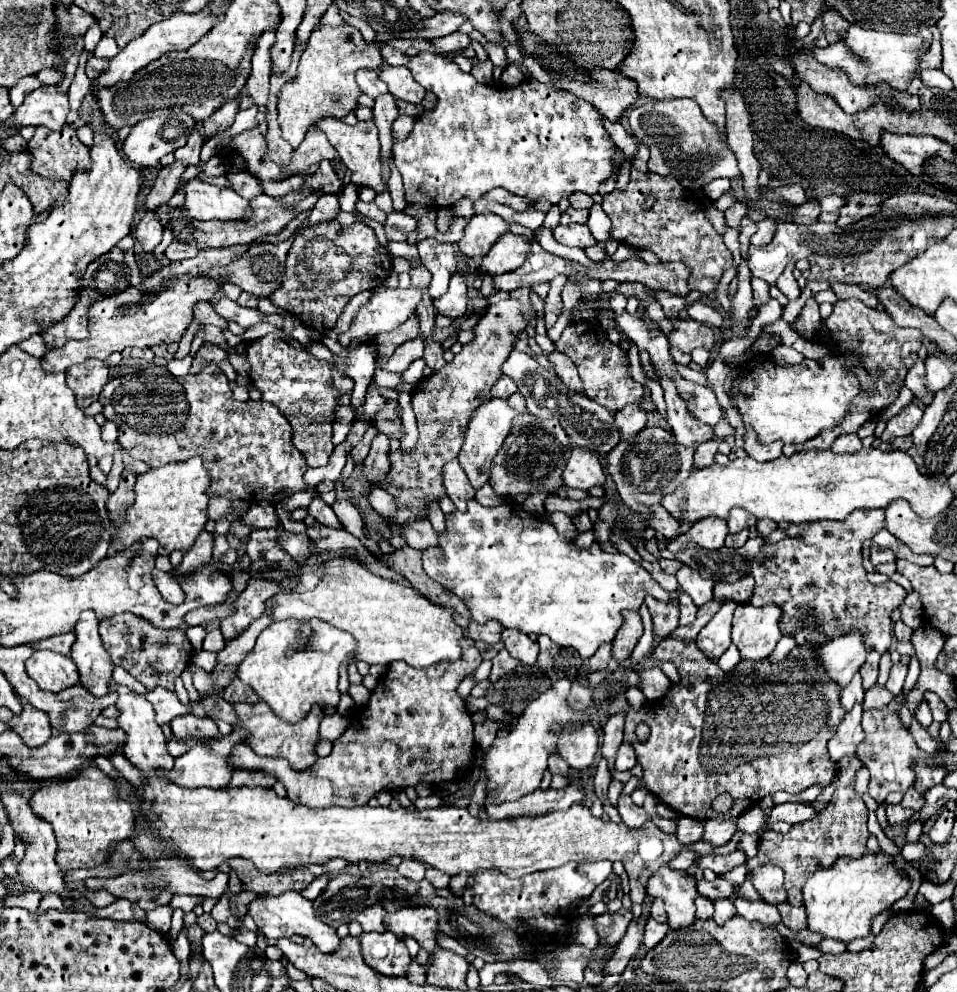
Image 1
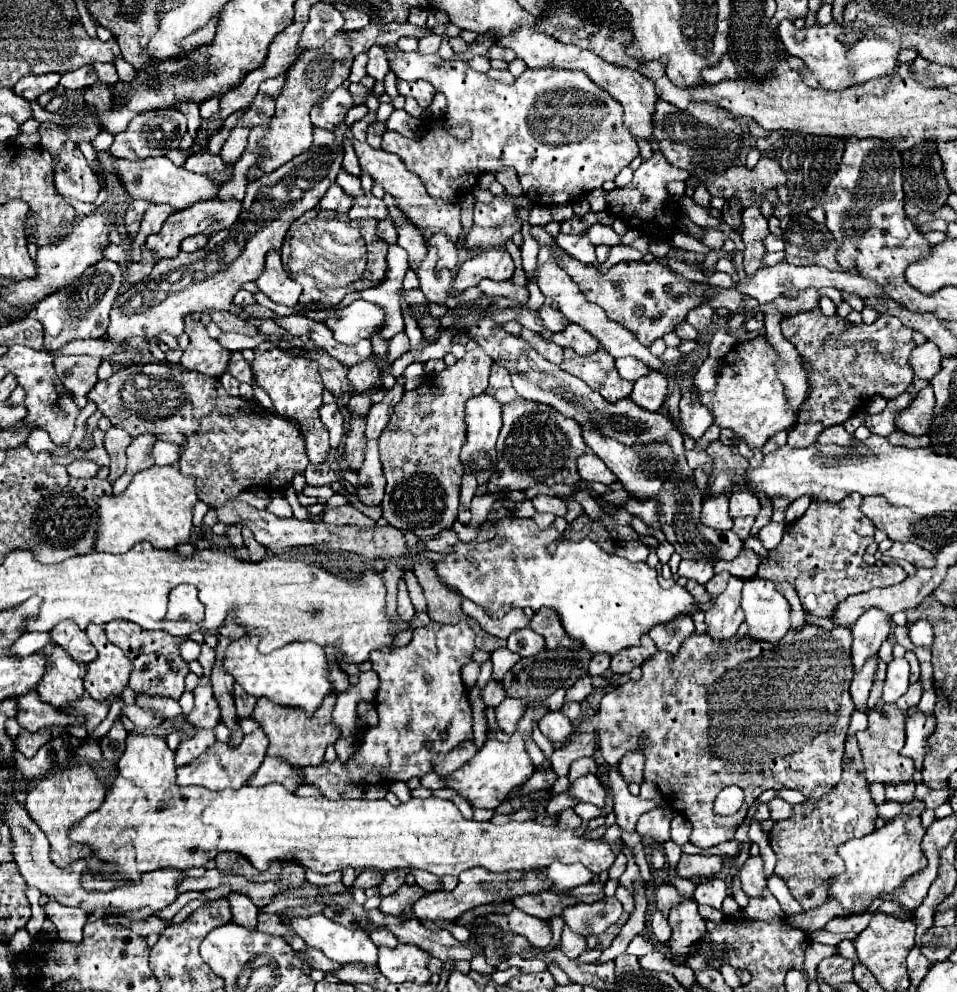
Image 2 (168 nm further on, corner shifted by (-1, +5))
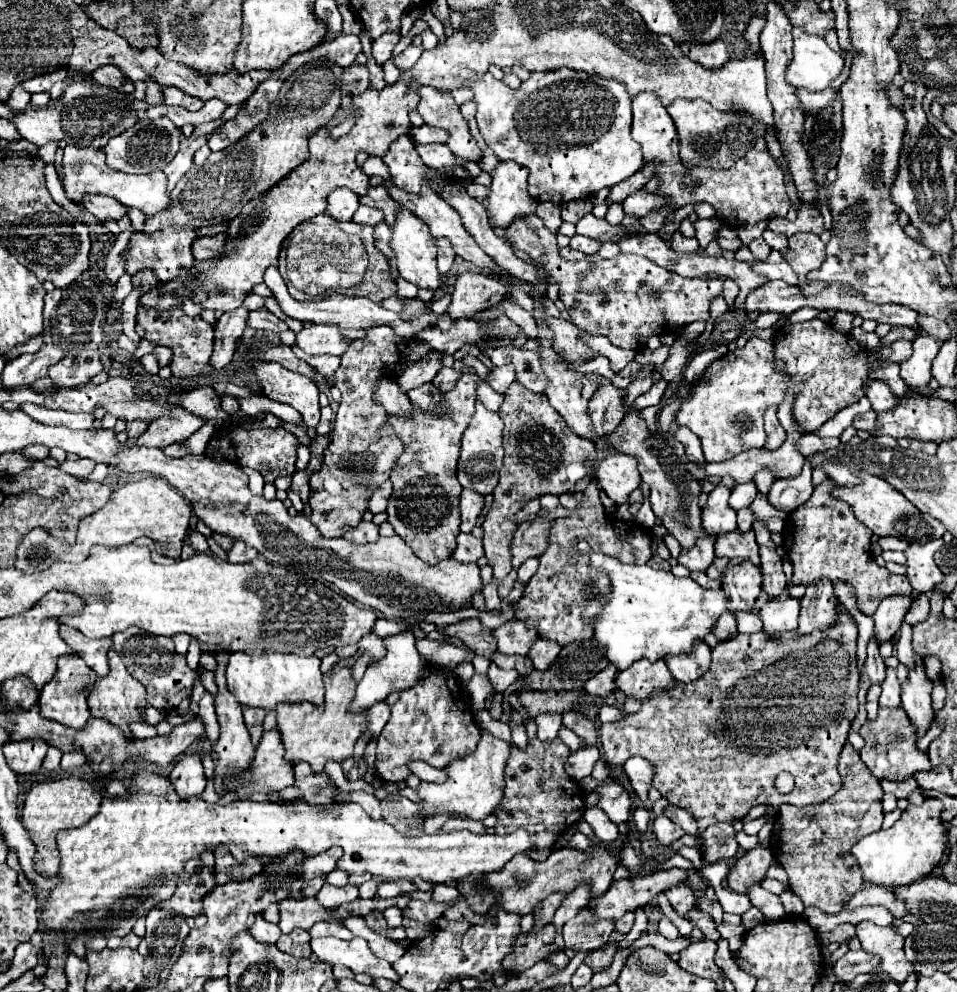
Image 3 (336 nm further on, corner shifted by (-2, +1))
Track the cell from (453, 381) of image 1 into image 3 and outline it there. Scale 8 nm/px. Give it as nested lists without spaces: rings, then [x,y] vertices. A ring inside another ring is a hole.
[[[462,374],[454,390],[444,394],[448,414],[442,418],[422,414],[418,408],[412,408],[412,418],[390,416],[394,432],[404,442],[404,452],[390,474],[394,492],[386,510],[388,524],[426,564],[438,564],[438,560],[450,558],[456,548],[456,536],[460,534],[458,500],[462,486],[456,478],[456,462],[460,456],[460,438],[474,414],[476,380],[476,374]]]

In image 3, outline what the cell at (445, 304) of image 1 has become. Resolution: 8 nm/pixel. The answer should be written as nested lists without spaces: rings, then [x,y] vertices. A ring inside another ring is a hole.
[[[402,206],[396,212],[390,246],[394,248],[396,268],[404,280],[416,284],[418,288],[430,288],[430,290],[436,290],[442,286],[442,276],[436,268],[436,246],[434,246],[432,234],[426,228],[426,224],[422,224],[422,220],[418,220],[410,210],[406,210]]]

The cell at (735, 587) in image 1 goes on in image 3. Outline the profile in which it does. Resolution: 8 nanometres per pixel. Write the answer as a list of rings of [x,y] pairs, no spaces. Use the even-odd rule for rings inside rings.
[[[730,532],[730,536],[718,536],[716,540],[716,556],[742,556],[752,560],[756,566],[760,564],[760,554],[758,554],[758,544],[754,538],[754,532]]]

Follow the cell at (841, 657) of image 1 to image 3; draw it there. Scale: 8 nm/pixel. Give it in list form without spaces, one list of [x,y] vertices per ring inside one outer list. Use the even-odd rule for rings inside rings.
[[[902,594],[888,596],[880,602],[878,610],[872,616],[874,628],[876,628],[876,638],[880,644],[894,638],[900,624],[904,622],[904,616],[906,616],[910,604],[912,604],[912,596],[902,596]]]

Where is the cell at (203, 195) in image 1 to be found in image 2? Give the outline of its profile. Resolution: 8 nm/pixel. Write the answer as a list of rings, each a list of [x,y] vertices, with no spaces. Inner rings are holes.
[[[167,156],[161,158],[145,158],[145,160],[119,160],[115,166],[115,172],[119,174],[123,186],[133,198],[151,200],[155,204],[169,204],[175,210],[185,210],[193,206],[199,200],[217,200],[219,198],[219,186],[209,180],[207,176],[193,174],[185,168],[177,168]]]

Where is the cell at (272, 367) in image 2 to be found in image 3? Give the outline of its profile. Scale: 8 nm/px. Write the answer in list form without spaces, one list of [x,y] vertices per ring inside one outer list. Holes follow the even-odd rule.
[[[254,362],[254,374],[268,398],[290,404],[302,414],[302,422],[308,430],[316,428],[320,420],[320,404],[318,388],[310,378],[290,372],[276,362]]]

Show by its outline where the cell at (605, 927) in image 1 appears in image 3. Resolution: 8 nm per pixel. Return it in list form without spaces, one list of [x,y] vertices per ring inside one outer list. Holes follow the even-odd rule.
[[[604,944],[602,948],[590,952],[584,962],[590,964],[590,968],[594,968],[594,972],[602,972],[612,964],[614,954],[616,954],[616,946],[614,944]]]

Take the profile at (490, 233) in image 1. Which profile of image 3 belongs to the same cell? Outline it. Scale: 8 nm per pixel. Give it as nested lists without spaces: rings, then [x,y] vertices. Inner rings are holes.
[[[500,160],[492,170],[492,194],[488,196],[490,224],[506,228],[516,216],[534,214],[536,200],[526,190],[528,168]]]

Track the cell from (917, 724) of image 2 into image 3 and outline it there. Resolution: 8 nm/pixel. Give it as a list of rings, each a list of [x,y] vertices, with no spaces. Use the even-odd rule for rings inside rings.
[[[916,656],[916,666],[910,668],[908,680],[902,684],[902,708],[910,716],[912,724],[918,726],[918,738],[924,736],[930,722],[934,720],[930,706],[930,692],[932,692],[932,682],[924,672],[922,658]]]

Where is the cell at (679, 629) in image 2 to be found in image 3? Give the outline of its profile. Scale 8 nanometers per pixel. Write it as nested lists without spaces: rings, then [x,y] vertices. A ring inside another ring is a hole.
[[[702,642],[694,644],[694,652],[690,656],[680,654],[680,656],[670,656],[666,658],[668,670],[672,672],[672,676],[676,678],[676,682],[682,684],[690,684],[698,678],[704,676],[704,672],[708,672],[710,668],[710,648]]]

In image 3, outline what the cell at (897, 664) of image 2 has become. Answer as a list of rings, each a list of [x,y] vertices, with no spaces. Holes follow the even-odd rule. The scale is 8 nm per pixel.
[[[886,668],[886,680],[882,682],[880,706],[900,706],[900,682],[896,678],[896,670]]]

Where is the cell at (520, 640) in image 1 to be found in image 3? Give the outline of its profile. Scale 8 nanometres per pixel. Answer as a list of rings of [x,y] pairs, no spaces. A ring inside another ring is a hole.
[[[536,640],[536,644],[530,650],[530,658],[534,662],[536,670],[546,670],[550,668],[550,664],[556,660],[558,652],[562,650],[562,646],[558,642],[550,642],[550,640]]]

